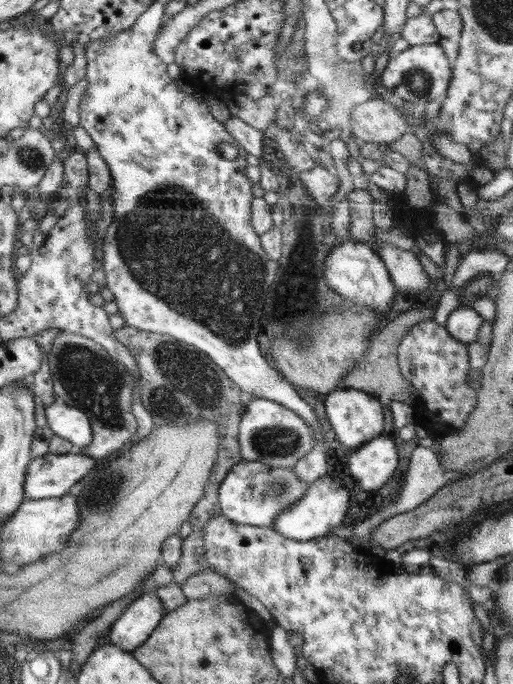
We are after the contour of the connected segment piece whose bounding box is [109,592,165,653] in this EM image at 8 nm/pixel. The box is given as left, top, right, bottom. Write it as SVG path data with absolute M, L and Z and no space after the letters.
M152 593L134 600L110 628L110 641L122 651L134 652L154 633L165 616L160 598Z

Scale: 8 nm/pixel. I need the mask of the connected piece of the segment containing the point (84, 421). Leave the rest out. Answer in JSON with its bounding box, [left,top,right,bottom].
[45,401,93,450]

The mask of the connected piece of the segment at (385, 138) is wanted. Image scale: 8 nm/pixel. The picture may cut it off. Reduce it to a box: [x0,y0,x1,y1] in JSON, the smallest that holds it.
[350,98,410,144]

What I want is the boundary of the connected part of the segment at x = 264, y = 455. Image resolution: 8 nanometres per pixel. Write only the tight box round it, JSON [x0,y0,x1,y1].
[238,397,317,468]

